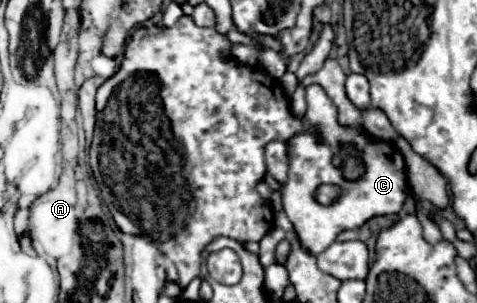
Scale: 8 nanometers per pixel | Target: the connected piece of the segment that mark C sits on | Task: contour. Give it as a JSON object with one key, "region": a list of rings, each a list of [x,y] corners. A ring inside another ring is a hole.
{"region":[[[312,84],[306,88],[306,102],[308,110],[304,114],[306,132],[296,134],[292,140],[288,140],[288,158],[290,158],[290,176],[288,182],[282,186],[282,206],[288,216],[288,220],[294,226],[294,232],[302,246],[310,250],[310,254],[318,256],[322,250],[326,250],[336,236],[342,230],[354,230],[362,226],[372,216],[382,214],[396,214],[400,206],[404,204],[408,192],[406,192],[406,168],[402,156],[396,152],[392,142],[376,142],[374,138],[366,136],[360,130],[344,128],[336,122],[336,106],[326,96],[322,86]],[[316,134],[324,136],[324,142],[316,142]],[[342,144],[352,144],[364,162],[364,172],[358,180],[346,180],[342,176],[342,170],[332,164],[332,158],[340,152]],[[330,182],[338,184],[344,194],[338,202],[332,206],[322,206],[316,202],[314,192],[320,184]]]}

